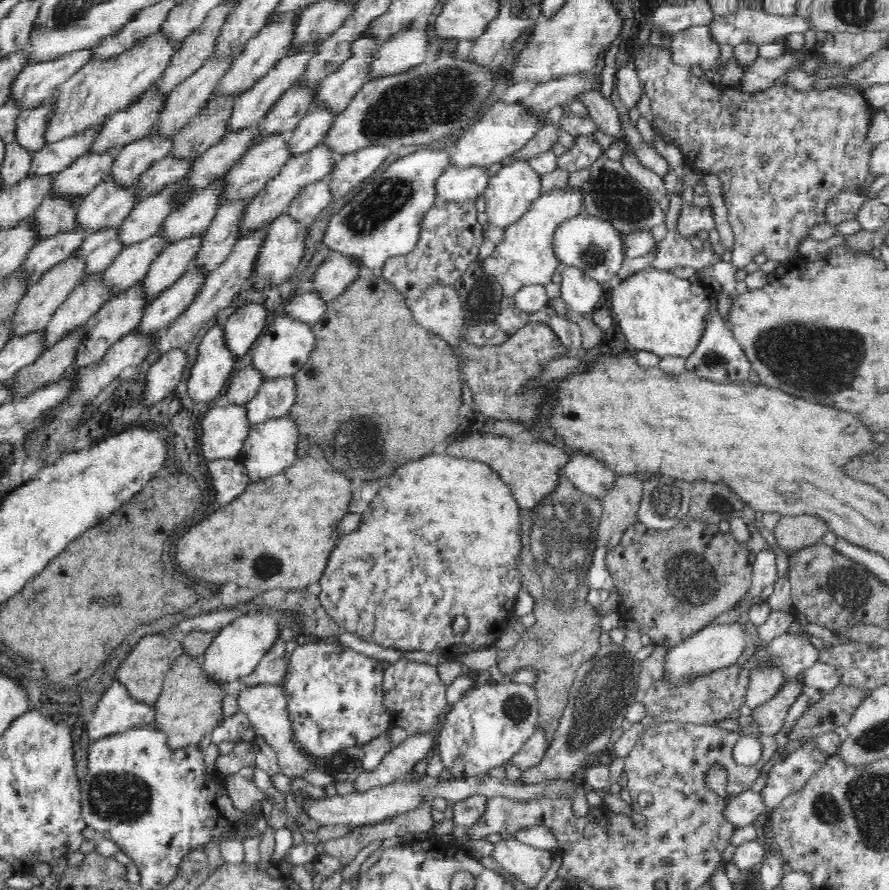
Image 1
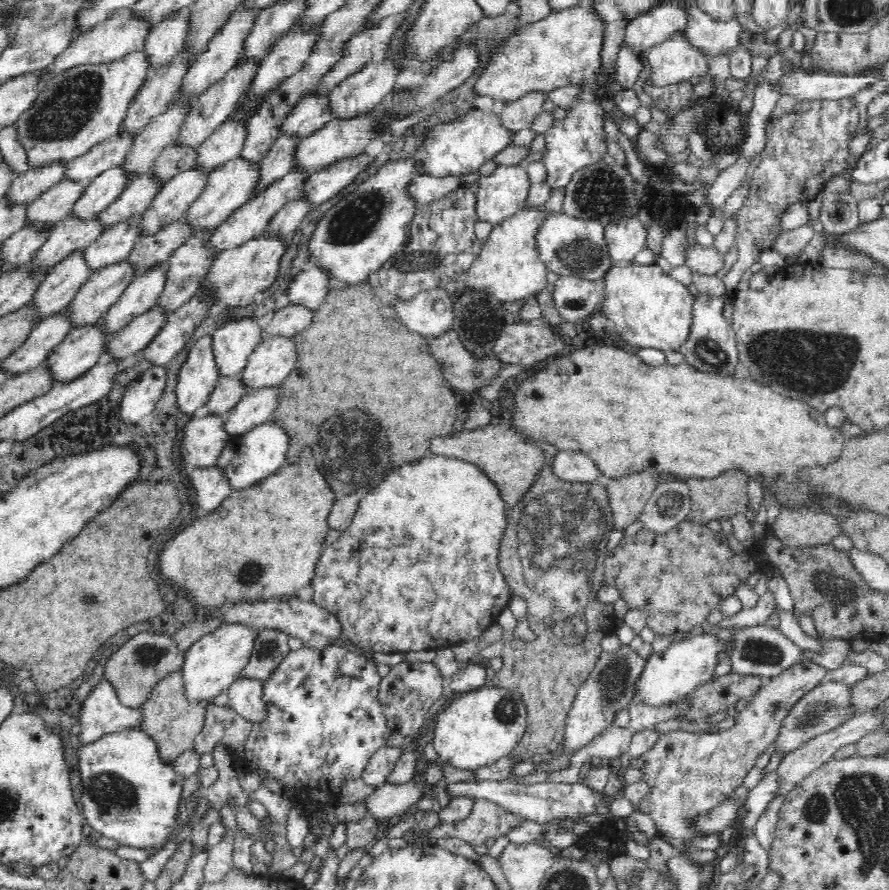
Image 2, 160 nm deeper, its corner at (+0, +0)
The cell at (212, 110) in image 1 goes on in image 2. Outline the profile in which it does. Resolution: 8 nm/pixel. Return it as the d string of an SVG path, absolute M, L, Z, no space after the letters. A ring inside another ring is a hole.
M174 140L165 146L164 150L161 150L158 158L154 161L152 170L166 182L176 174L196 167L198 154L198 146L182 145Z

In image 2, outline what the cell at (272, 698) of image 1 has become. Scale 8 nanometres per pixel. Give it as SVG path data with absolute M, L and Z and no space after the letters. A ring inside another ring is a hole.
M238 678L228 688L229 706L244 720L262 724L268 718L268 705L264 701L264 681L254 678Z

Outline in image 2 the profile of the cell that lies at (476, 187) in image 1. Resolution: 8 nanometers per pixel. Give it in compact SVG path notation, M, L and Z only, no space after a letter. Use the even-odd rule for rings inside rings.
M420 175L410 184L410 193L416 197L416 203L424 205L444 198L460 188L463 188L460 176L444 176L435 178L430 175Z

